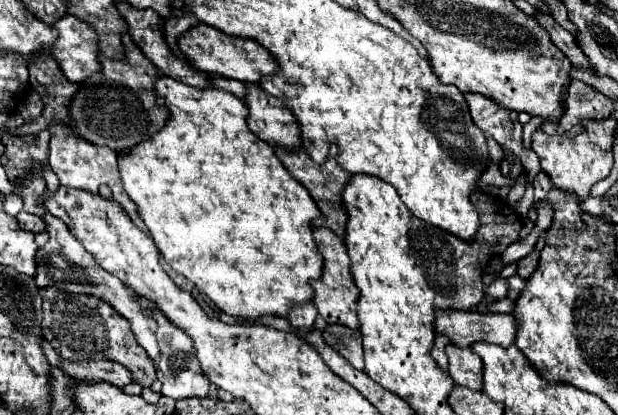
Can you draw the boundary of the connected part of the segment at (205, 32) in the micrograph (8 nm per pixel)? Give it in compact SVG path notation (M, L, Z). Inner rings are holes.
M198 23L196 27L190 27L188 31L184 31L178 37L178 47L196 69L230 77L230 79L238 79L242 83L258 83L262 75L276 71L276 61L268 55L264 47L260 47L260 43L256 43L254 39L226 35L224 31L212 25L204 25L204 23Z

